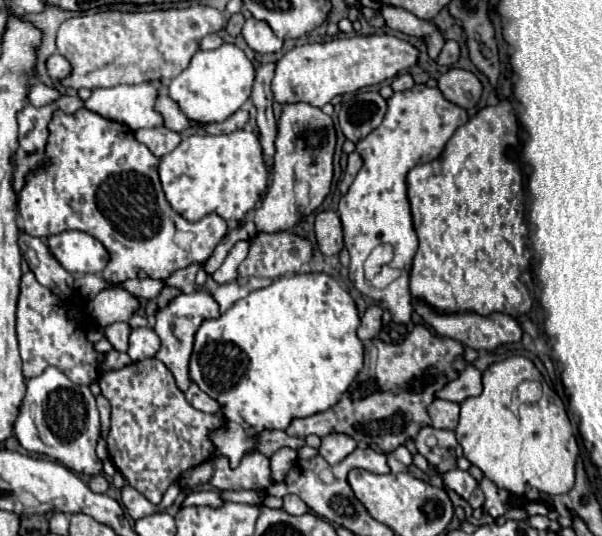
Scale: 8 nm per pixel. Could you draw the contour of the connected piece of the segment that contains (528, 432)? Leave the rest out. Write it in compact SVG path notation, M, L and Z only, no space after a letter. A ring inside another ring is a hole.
M511 356L483 372L483 392L461 404L461 418L455 434L457 442L465 450L465 458L491 482L511 494L525 496L525 492L537 488L539 492L555 496L569 492L575 484L575 460L579 448L565 406L561 398L545 384L535 364L525 356ZM525 380L537 380L543 384L539 408L527 416L527 420L517 418L509 408L513 390Z

